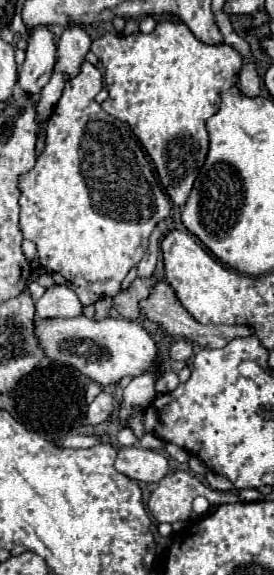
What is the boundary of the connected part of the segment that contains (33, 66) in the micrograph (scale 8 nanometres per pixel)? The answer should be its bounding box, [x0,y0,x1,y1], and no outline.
[18,26,56,96]

